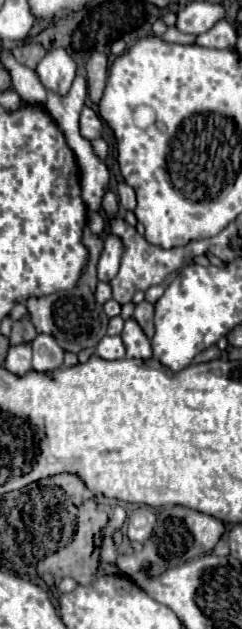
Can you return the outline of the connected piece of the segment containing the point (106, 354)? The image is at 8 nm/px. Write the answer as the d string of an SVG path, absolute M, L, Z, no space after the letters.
M103 336L97 344L97 354L105 360L119 360L125 358L125 346L121 336Z

